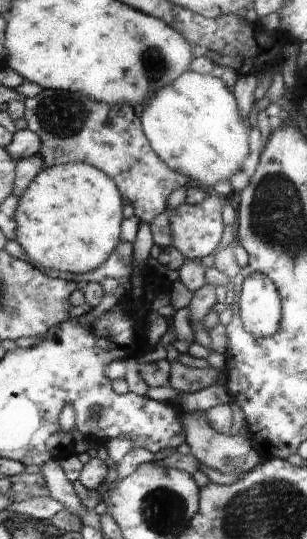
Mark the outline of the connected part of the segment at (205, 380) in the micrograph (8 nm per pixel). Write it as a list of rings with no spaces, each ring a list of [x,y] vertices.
[[[178,360],[171,362],[171,372],[170,385],[172,385],[178,393],[204,390],[204,388],[216,384],[220,374],[220,371],[216,368],[189,368],[181,364]]]

